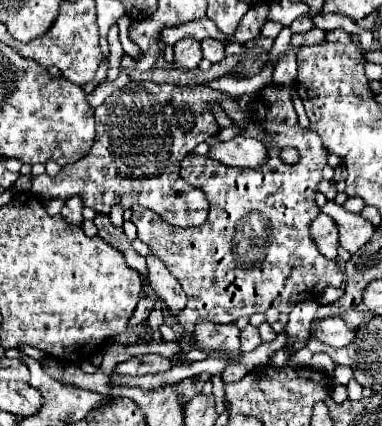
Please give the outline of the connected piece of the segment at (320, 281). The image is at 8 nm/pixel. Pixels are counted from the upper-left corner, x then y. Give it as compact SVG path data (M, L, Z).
M268 85L268 87L264 87L262 91L258 91L258 93L254 95L254 107L256 107L256 111L258 111L258 113L256 113L256 121L258 121L264 129L268 129L270 133L278 133L278 153L280 153L284 147L296 147L296 149L298 149L298 153L300 153L300 163L298 163L298 165L286 165L286 163L280 159L280 155L278 155L278 157L270 157L268 163L262 165L260 169L240 169L240 167L228 167L228 165L224 165L224 163L220 163L220 161L214 161L214 159L210 159L210 157L206 157L206 155L192 155L192 153L188 153L188 155L182 159L182 163L180 163L180 176L184 177L184 181L188 181L192 187L202 189L202 193L206 195L206 199L208 199L208 203L210 203L210 215L208 215L208 219L206 219L204 225L200 225L200 227L190 227L190 229L172 227L172 225L168 225L162 217L158 217L156 213L152 213L150 209L132 207L132 223L138 227L138 239L144 241L144 243L152 249L154 255L160 255L160 259L166 263L166 267L172 271L172 275L176 275L176 279L178 279L180 285L184 287L184 293L186 293L186 297L188 297L188 305L178 311L176 319L178 319L178 323L180 323L188 333L194 331L194 327L196 327L198 321L212 321L212 323L224 323L224 325L226 325L226 323L234 323L234 321L240 319L240 317L250 317L250 315L254 315L254 313L264 313L268 307L276 307L280 313L290 313L290 309L294 307L294 303L298 303L298 301L302 301L302 299L314 299L314 297L318 297L318 295L322 293L324 287L328 287L328 285L330 285L330 287L340 287L342 281L344 281L344 275L342 275L342 271L338 269L338 263L336 263L336 261L328 261L326 257L322 257L322 255L318 253L318 249L314 247L314 243L312 243L312 239L310 239L310 233L308 233L310 219L314 219L314 215L318 215L318 205L314 203L314 193L318 191L318 183L322 181L322 167L326 165L326 155L328 155L328 151L322 147L322 141L318 139L318 135L314 135L312 131L302 131L302 129L298 127L296 111L294 111L294 105L292 105L292 87L288 87L288 85Z

